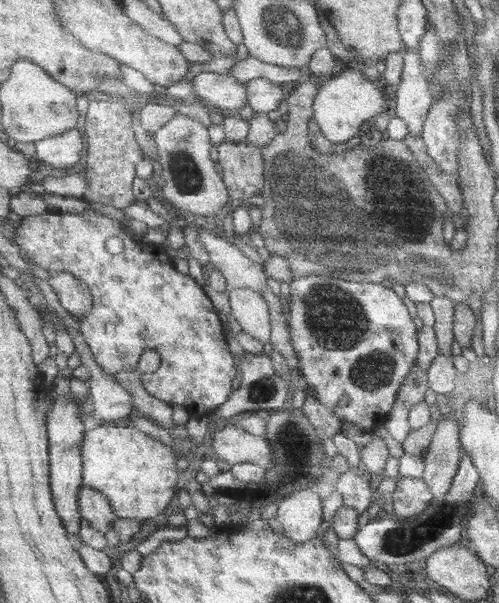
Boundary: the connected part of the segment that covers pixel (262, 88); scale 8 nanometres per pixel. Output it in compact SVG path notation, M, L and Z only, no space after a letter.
M254 78L247 84L248 99L255 112L273 112L285 98L285 90L268 78Z

